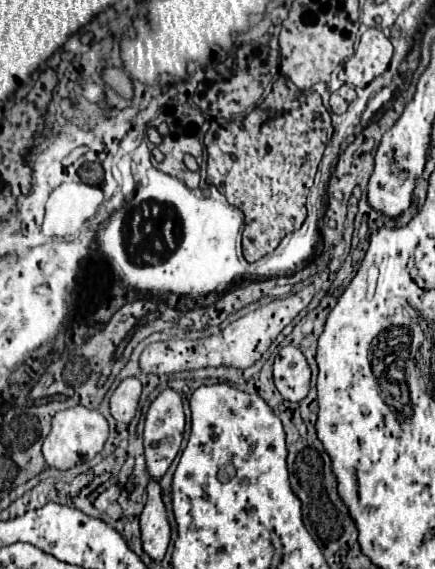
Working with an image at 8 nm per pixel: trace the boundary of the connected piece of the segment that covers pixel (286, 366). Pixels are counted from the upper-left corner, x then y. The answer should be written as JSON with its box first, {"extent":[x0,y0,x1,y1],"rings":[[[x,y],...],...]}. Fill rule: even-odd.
{"extent":[273,346,311,402],"rings":[[[283,346],[273,362],[273,380],[281,396],[289,402],[301,402],[309,394],[311,368],[297,346]]]}

